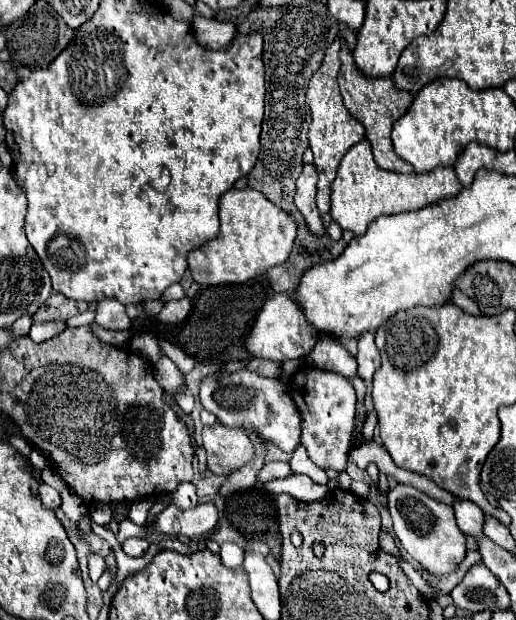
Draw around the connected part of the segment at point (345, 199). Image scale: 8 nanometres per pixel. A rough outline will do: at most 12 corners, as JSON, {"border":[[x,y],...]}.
{"border":[[368,139],[342,157],[330,215],[364,235],[380,215],[416,211],[462,185],[452,167],[380,169]]}

